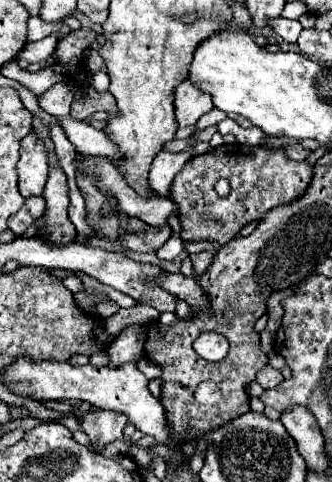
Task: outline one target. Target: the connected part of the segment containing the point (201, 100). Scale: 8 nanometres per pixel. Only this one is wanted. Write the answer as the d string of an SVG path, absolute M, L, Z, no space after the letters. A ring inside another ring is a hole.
M185 79L177 89L175 89L175 115L179 121L179 127L185 125L195 125L201 115L209 113L213 109L211 97L203 93L193 81Z

